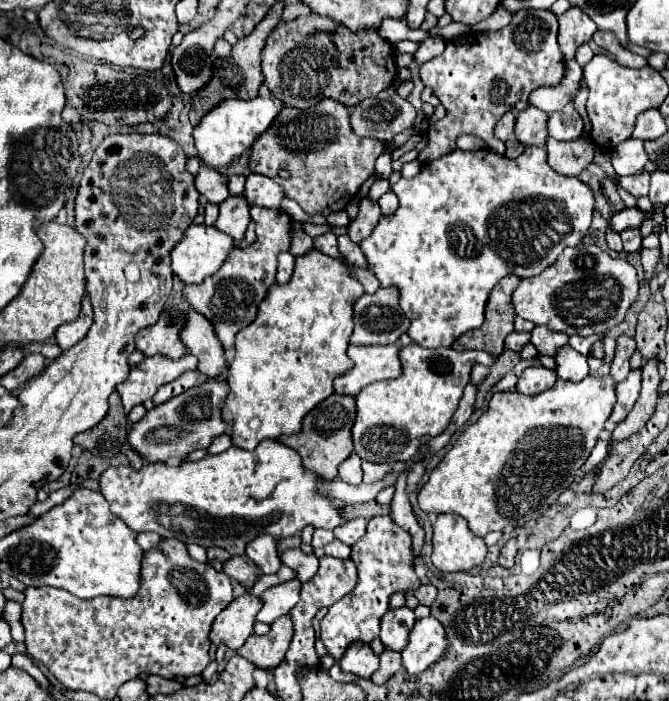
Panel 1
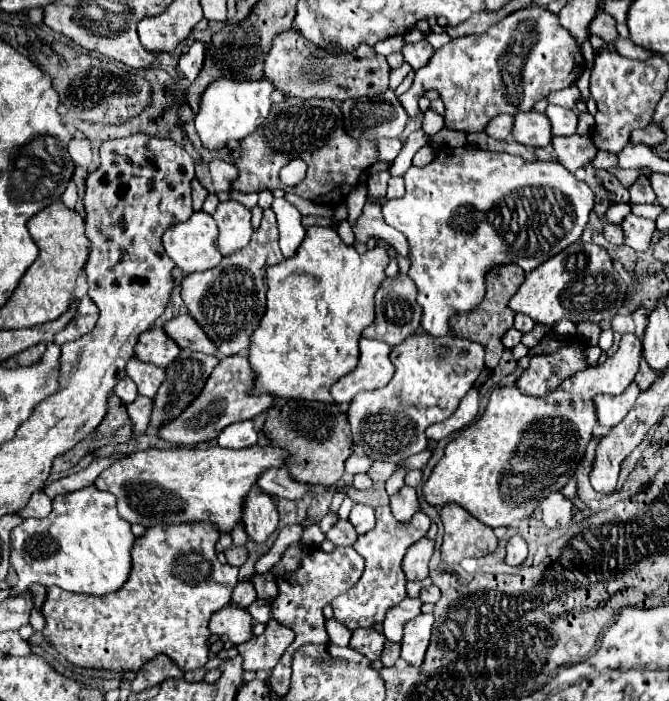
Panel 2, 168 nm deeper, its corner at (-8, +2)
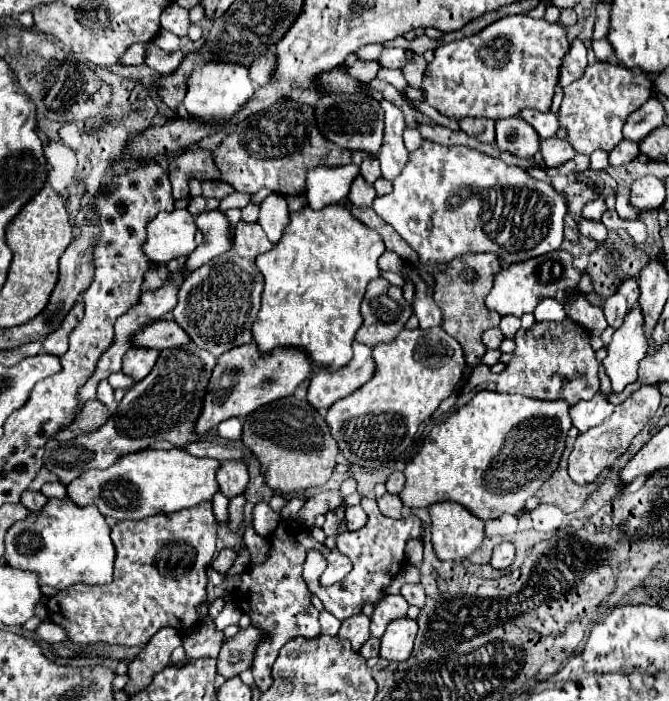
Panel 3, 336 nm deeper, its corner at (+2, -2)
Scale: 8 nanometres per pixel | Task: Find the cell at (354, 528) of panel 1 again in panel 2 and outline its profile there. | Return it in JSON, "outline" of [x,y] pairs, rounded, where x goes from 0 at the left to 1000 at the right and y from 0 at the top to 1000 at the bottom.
{"outline":[[[529,720],[523,732],[523,746],[532,760],[550,760],[559,752],[559,726],[550,720]]]}

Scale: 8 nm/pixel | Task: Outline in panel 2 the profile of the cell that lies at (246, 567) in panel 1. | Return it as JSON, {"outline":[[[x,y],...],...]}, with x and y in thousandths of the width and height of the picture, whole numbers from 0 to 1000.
{"outline":[[[344,780],[335,786],[335,792],[338,792],[341,806],[350,806],[350,809],[365,806],[365,800],[371,797],[371,786],[365,780]]]}

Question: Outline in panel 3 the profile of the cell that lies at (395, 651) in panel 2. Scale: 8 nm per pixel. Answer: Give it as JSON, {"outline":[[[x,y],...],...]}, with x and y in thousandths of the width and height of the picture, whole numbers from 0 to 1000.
{"outline":[[[553,909],[553,912],[544,917],[544,923],[538,926],[538,934],[541,934],[544,940],[553,940],[553,937],[565,937],[565,934],[568,934],[568,914]]]}

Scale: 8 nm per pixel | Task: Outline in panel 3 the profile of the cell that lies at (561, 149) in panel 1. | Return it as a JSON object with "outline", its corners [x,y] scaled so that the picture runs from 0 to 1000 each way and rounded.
{"outline":[[[822,195],[822,198],[810,201],[807,218],[813,224],[816,238],[837,238],[846,230],[858,227],[858,221],[861,221],[858,210],[846,198],[834,198],[834,195]]]}

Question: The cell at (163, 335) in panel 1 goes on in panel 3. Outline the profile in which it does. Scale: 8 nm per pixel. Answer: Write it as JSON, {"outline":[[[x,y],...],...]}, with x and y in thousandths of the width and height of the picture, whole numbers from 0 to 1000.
{"outline":[[[194,495],[185,506],[185,518],[182,518],[182,529],[194,538],[200,538],[203,544],[215,541],[230,518],[236,512],[236,501],[233,498],[218,498],[218,495]]]}

